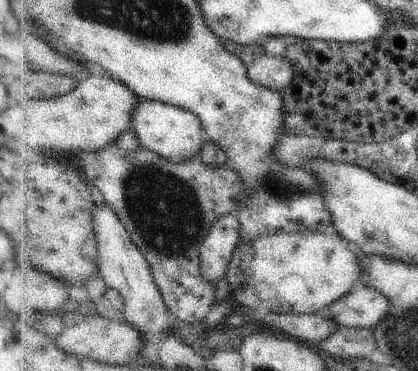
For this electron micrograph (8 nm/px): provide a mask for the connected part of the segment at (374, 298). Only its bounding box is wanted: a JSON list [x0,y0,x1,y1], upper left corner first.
[324,286,392,328]

